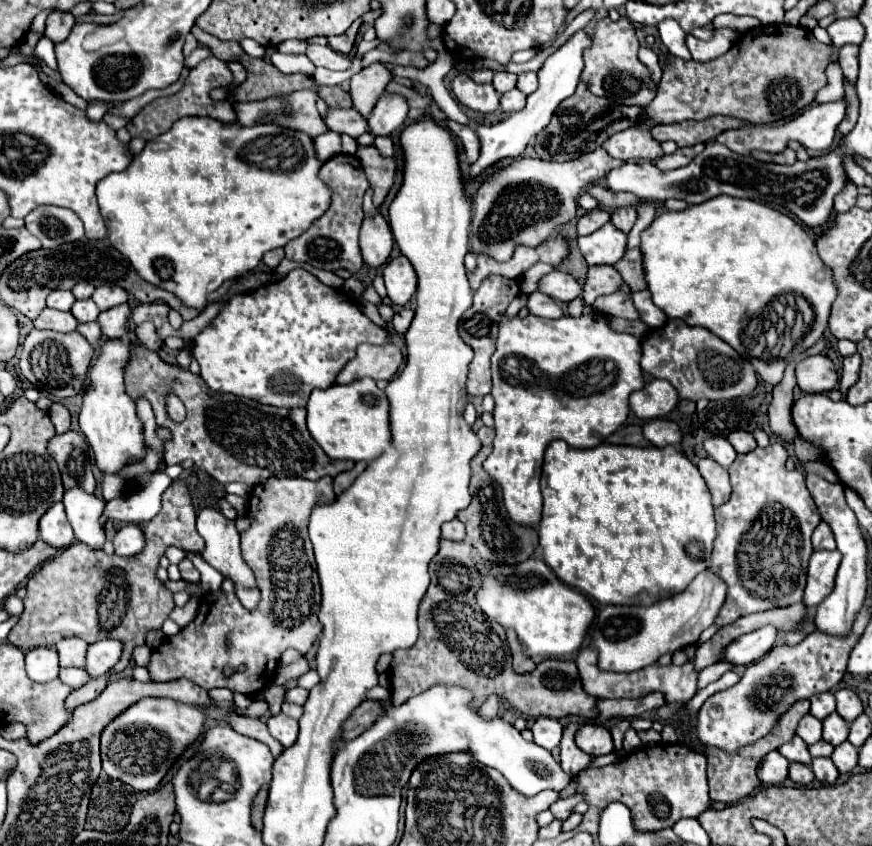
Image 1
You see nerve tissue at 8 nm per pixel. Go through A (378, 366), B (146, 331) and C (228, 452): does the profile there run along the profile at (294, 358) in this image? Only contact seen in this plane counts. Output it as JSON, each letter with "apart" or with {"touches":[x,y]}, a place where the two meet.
{"A":{"touches":[356,354]},"B":"apart","C":{"touches":[246,396]}}

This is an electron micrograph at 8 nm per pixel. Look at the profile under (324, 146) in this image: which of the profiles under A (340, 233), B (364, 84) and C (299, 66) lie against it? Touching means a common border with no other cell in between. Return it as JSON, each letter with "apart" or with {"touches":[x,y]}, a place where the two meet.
{"A":{"touches":[331,157]},"B":"apart","C":"apart"}

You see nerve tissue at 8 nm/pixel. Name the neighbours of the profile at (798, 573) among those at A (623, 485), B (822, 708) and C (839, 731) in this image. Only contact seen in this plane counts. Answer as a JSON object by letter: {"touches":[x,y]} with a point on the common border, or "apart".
{"A":{"touches":[714,538]},"B":"apart","C":"apart"}

